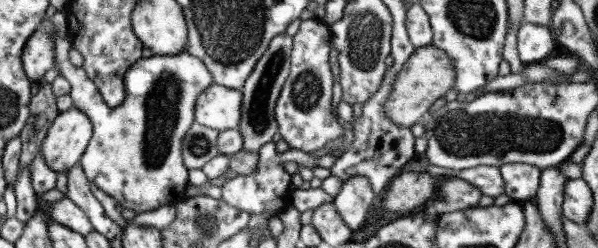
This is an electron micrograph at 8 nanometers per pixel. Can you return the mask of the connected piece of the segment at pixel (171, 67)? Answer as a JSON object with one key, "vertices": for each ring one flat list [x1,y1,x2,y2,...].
{"vertices":[[55,34,53,37,55,66,69,83,68,95,71,97,72,107,83,112,92,124,90,141,79,160,85,178,88,181,92,180,99,190,113,198,121,208,127,208,133,212,142,213,183,201,184,191,188,185,188,169,185,168,181,158,181,139,194,122,197,95,213,82,205,64,187,52,179,52,175,56,152,54,147,58,141,57,125,71,124,100,119,106,109,108,82,66,75,67,69,62,67,54,71,46,67,36]]}

